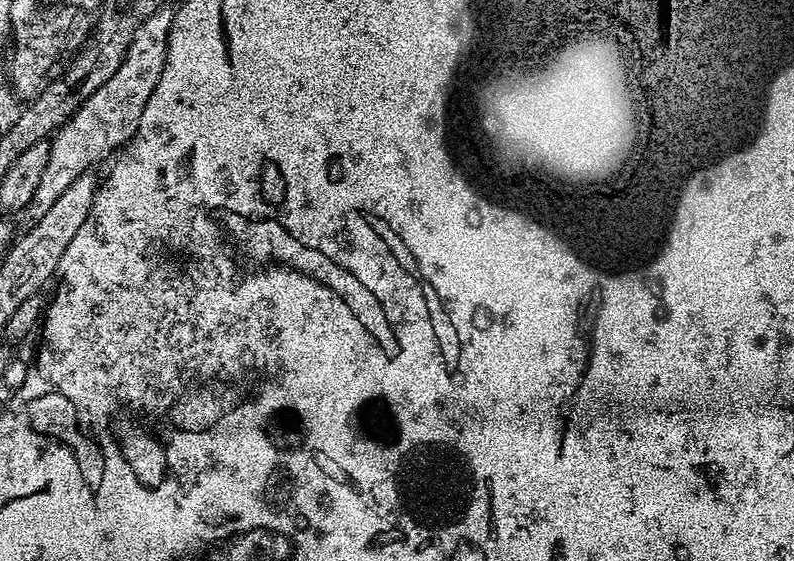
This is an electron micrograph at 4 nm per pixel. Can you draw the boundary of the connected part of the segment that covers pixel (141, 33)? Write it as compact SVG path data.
M168 6L151 12L134 30L114 75L102 82L102 86L98 86L94 94L79 101L71 118L56 129L48 146L48 161L46 170L42 170L42 182L38 182L38 190L34 190L34 198L26 209L29 217L46 214L46 210L50 210L54 202L58 202L58 194L62 194L66 186L74 182L74 178L89 171L93 167L91 164L98 163L111 148L119 149L127 145L136 135L144 107L150 104L150 94L154 86L158 86L164 69L173 15L173 9Z

